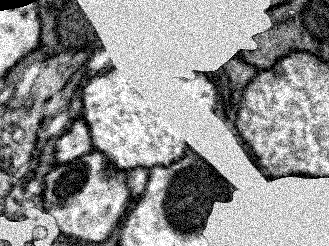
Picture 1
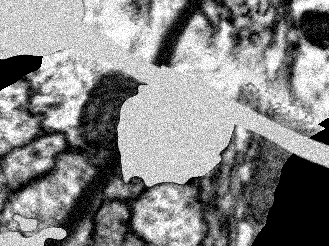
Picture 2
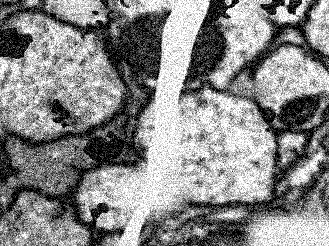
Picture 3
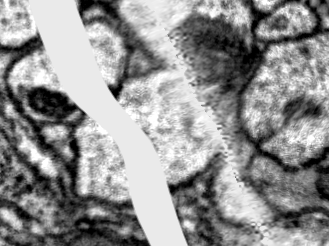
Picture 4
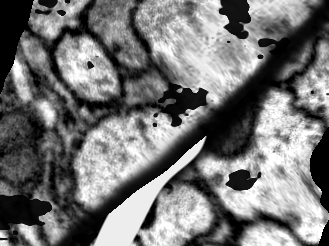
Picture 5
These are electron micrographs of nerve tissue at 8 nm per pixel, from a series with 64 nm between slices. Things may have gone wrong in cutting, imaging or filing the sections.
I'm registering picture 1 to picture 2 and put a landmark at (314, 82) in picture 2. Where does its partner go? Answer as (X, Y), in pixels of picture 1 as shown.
(17, 25)

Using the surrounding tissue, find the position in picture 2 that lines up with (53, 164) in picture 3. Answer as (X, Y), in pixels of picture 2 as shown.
(117, 239)

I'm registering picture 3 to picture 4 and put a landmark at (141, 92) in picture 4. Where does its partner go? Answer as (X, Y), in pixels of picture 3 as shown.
(239, 113)

